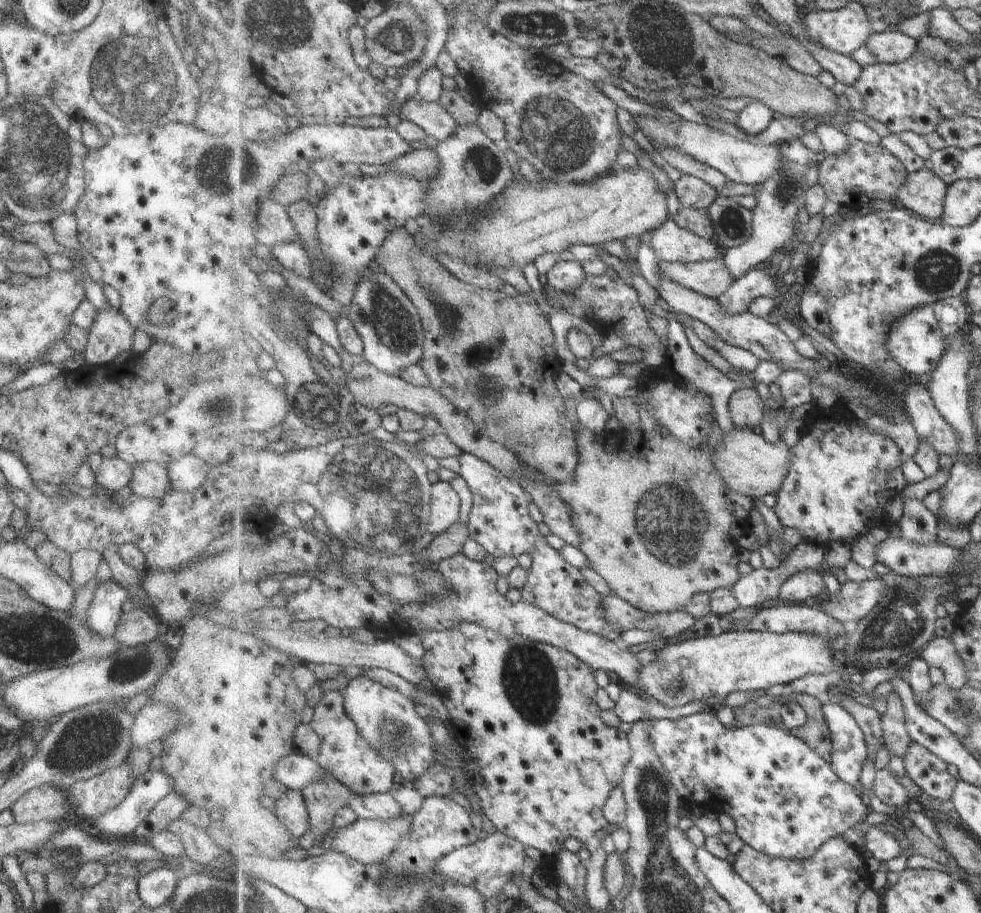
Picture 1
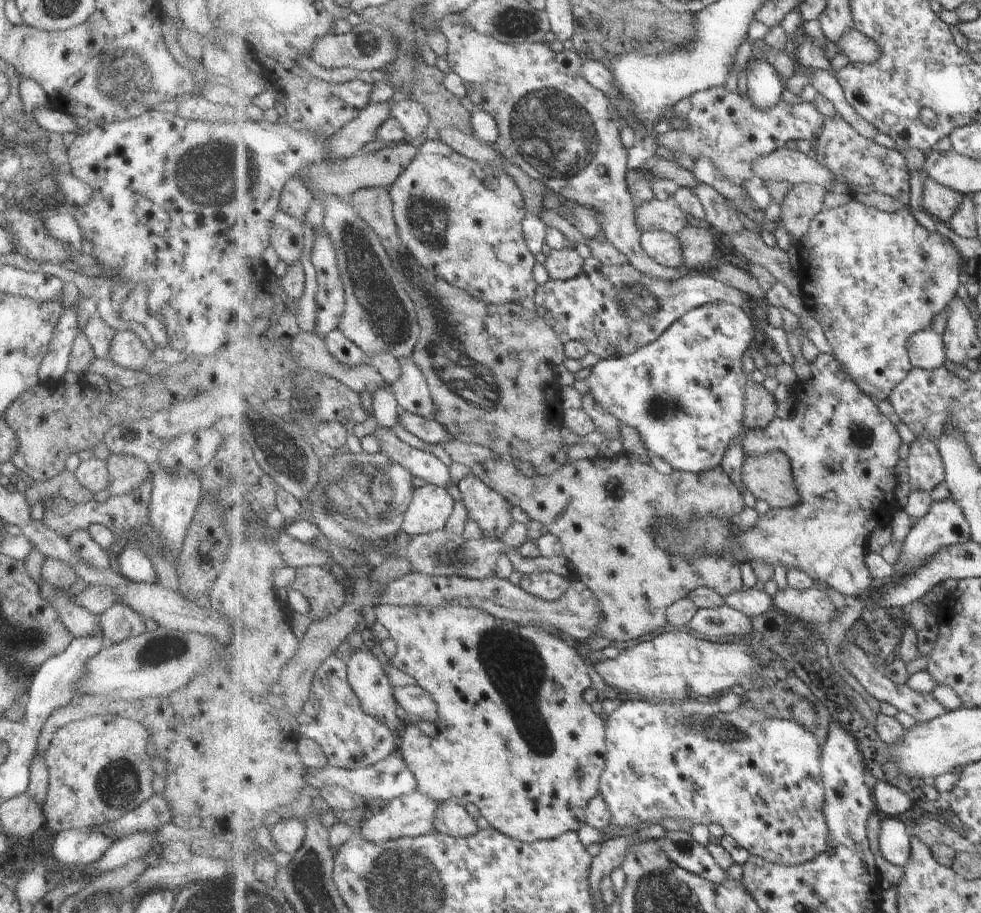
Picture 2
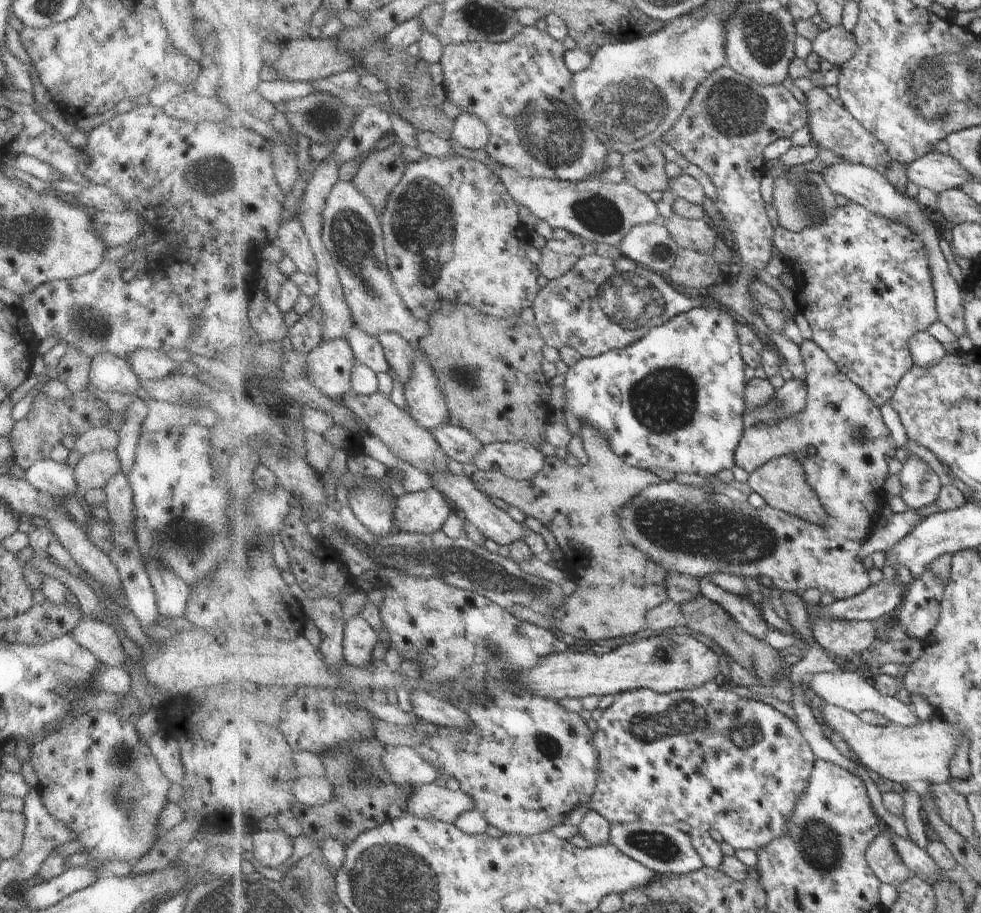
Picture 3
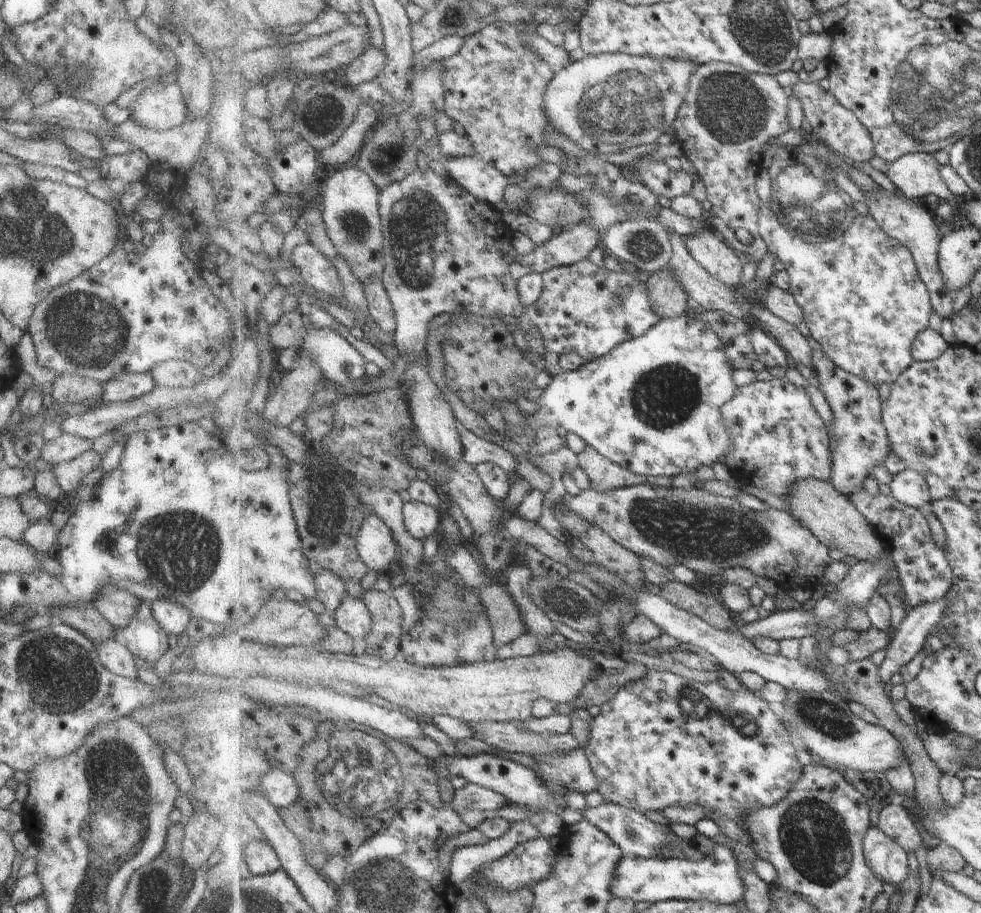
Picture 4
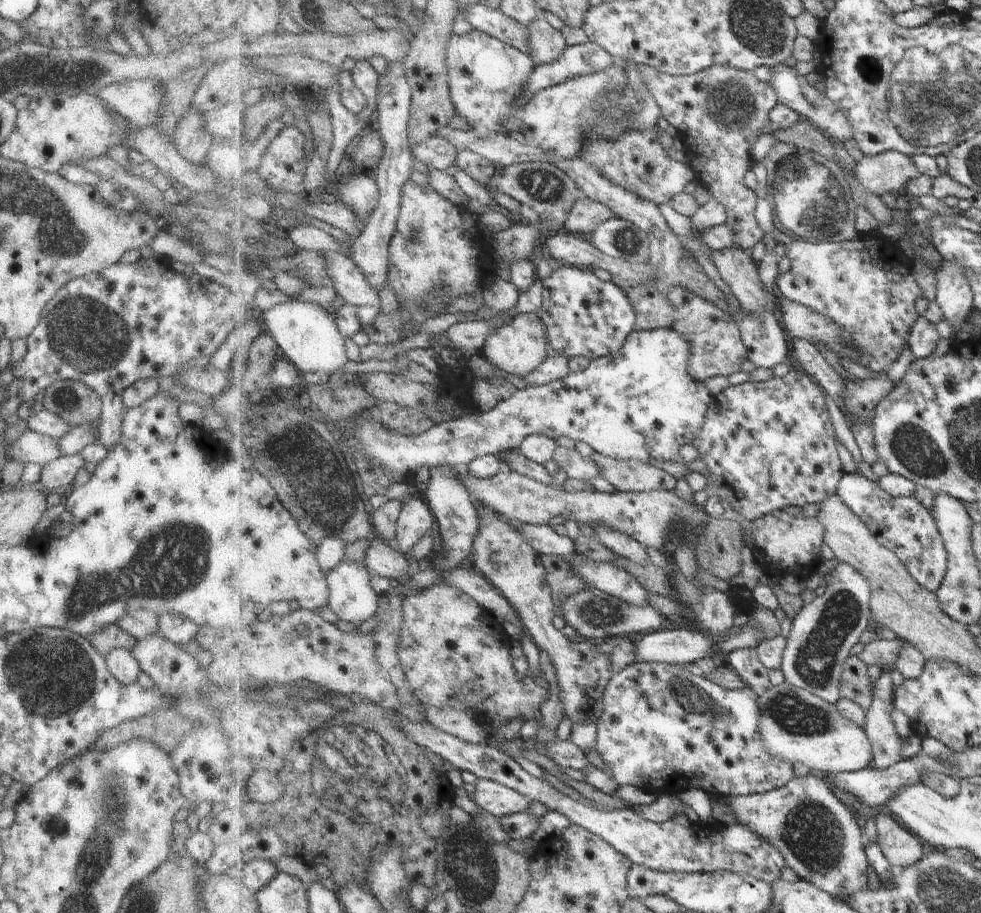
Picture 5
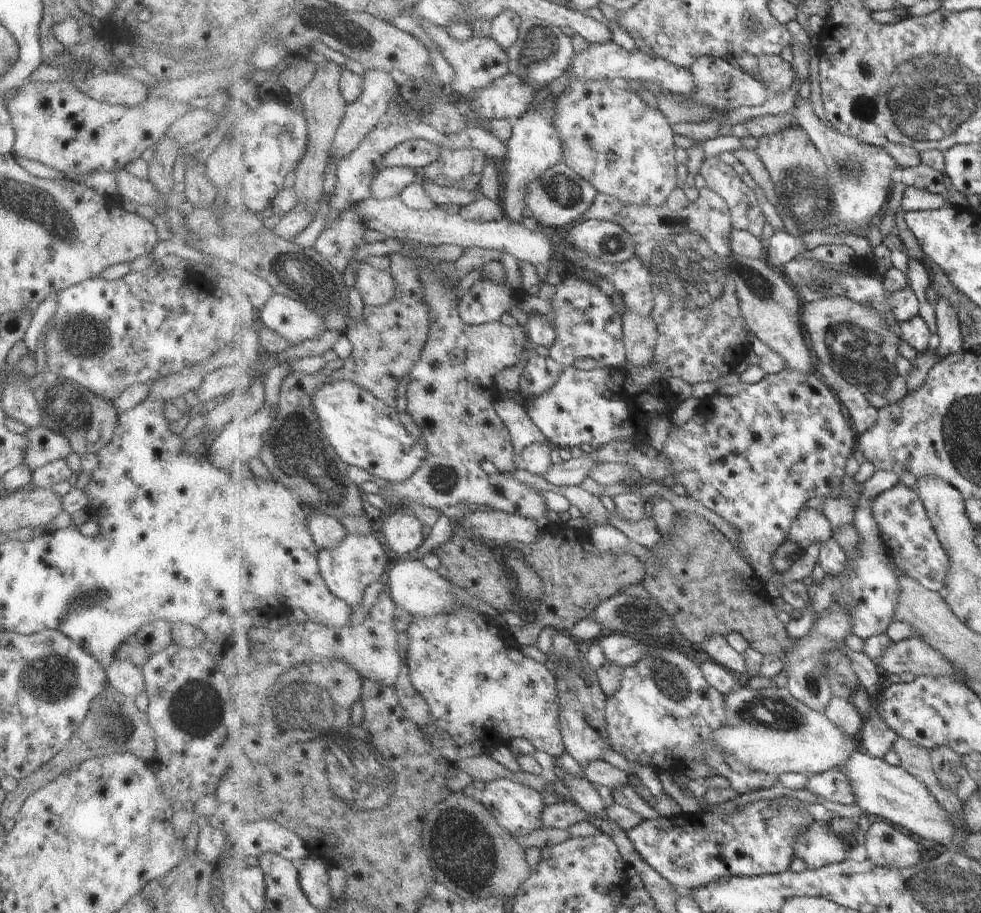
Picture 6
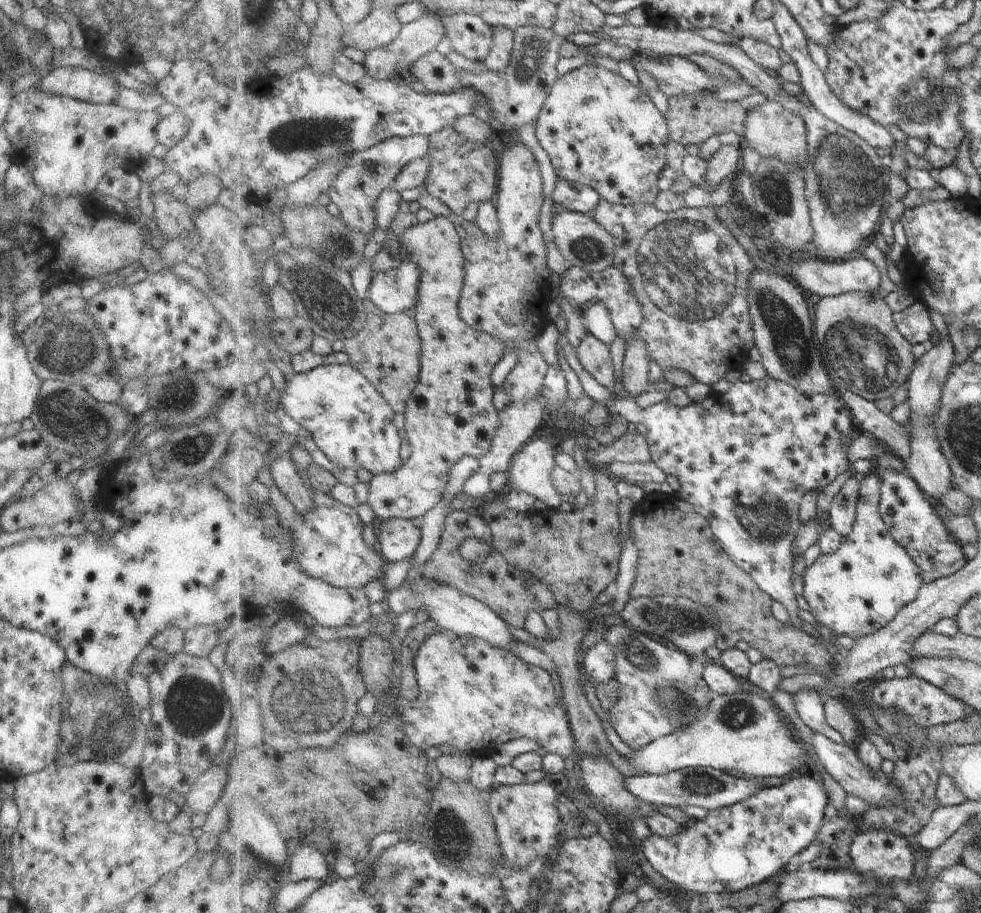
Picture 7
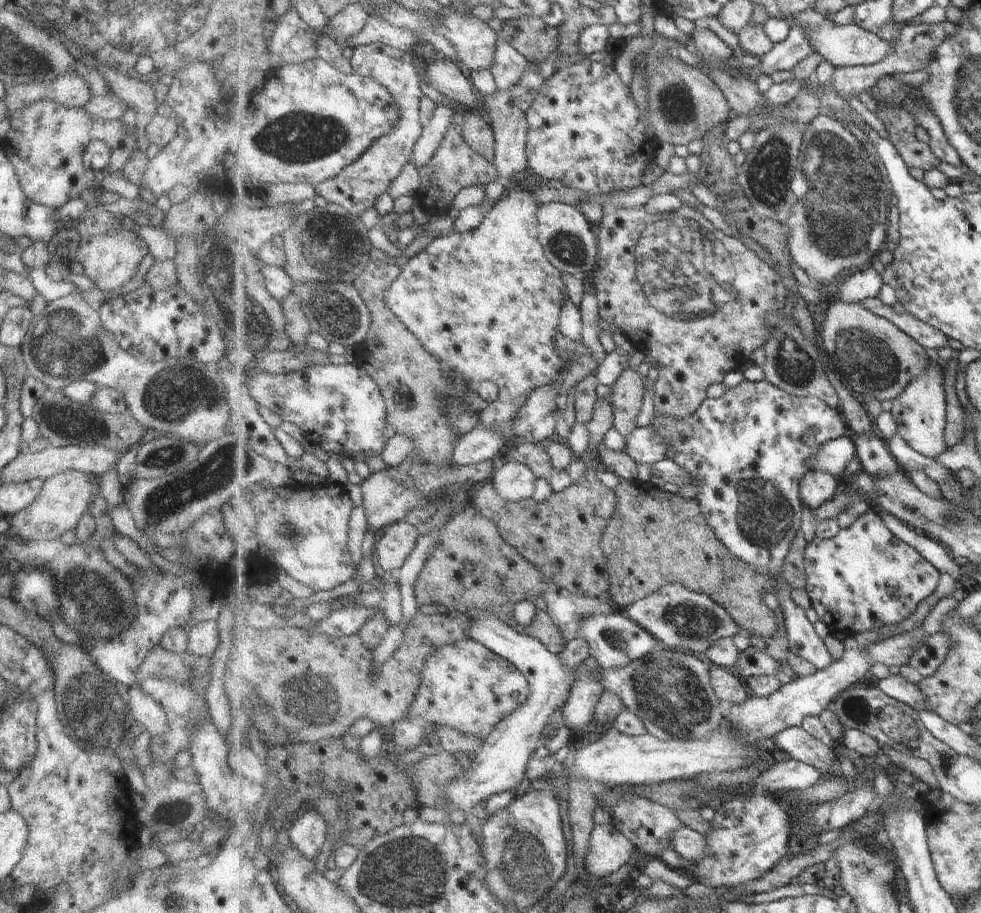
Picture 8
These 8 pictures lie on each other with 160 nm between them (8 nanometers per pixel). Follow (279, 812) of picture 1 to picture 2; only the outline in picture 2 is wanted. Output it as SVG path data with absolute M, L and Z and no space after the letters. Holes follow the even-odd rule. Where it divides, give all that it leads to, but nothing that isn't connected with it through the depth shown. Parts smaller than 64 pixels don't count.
M287 817L273 824L268 838L275 842L276 847L295 856L296 852L304 845L306 837L306 823L303 818Z

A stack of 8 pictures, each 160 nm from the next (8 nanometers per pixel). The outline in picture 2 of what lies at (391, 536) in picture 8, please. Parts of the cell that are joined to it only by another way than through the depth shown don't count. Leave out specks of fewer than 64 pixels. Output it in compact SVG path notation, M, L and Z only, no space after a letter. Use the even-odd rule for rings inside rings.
M426 484L423 487L415 489L414 501L412 505L406 510L403 532L411 535L426 535L432 532L445 529L449 518L456 508L456 498L452 498L447 490L440 486Z

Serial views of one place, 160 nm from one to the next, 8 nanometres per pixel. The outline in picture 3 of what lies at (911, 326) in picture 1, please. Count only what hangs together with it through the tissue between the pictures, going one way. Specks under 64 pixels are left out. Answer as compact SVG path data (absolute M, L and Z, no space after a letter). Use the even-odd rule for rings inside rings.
M928 330L913 335L909 342L914 364L924 369L937 366L947 354L941 341Z

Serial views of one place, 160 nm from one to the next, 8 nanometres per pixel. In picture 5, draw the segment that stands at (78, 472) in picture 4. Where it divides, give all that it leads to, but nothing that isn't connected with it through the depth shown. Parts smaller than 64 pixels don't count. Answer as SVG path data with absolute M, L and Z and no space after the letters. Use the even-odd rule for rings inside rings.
M75 453L61 455L50 463L42 465L39 488L45 492L60 491L73 480L79 468L83 468L84 458Z

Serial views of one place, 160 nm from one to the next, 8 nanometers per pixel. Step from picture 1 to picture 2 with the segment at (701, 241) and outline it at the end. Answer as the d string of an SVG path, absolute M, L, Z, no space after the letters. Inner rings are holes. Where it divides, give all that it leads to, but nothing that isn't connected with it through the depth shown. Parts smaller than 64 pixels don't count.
M655 229L643 233L640 241L645 252L659 264L684 269L686 260L680 235Z

